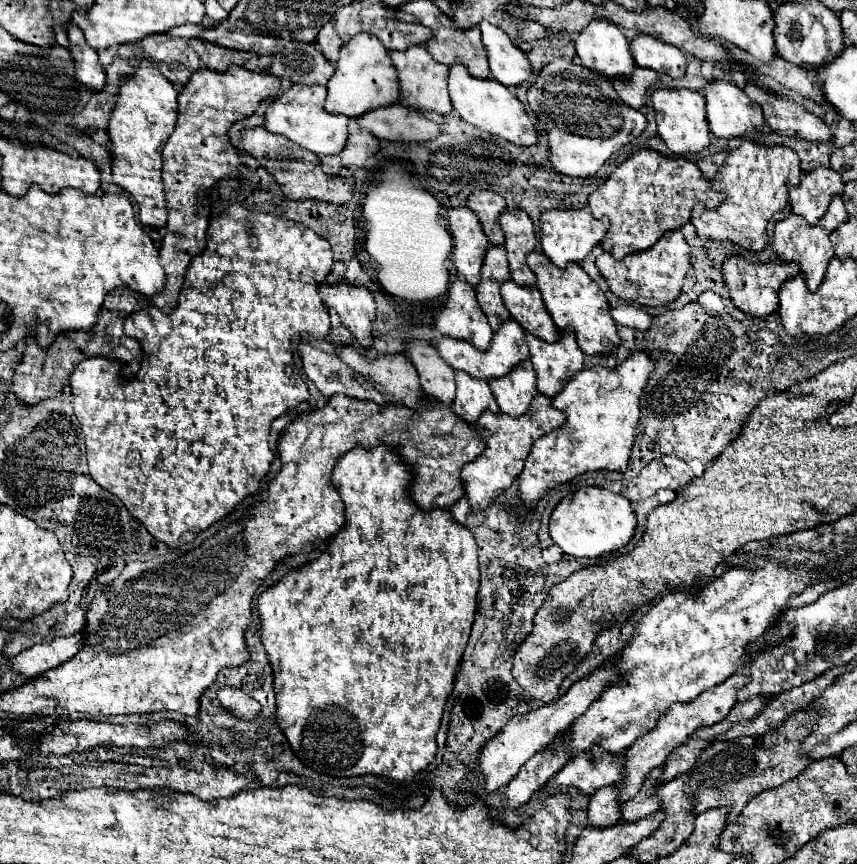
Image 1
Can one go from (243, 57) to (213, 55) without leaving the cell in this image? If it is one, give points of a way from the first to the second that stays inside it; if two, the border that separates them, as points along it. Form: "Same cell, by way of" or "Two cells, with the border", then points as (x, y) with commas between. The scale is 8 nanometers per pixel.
Same cell, by way of (228, 55)

